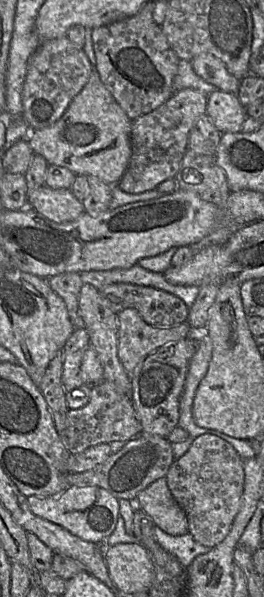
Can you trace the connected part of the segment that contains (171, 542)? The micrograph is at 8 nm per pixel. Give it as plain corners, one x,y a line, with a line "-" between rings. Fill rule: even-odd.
156,525
153,527
153,533
160,546
173,554
184,567
188,567
197,556
211,550
210,547
196,542
189,533
172,536

